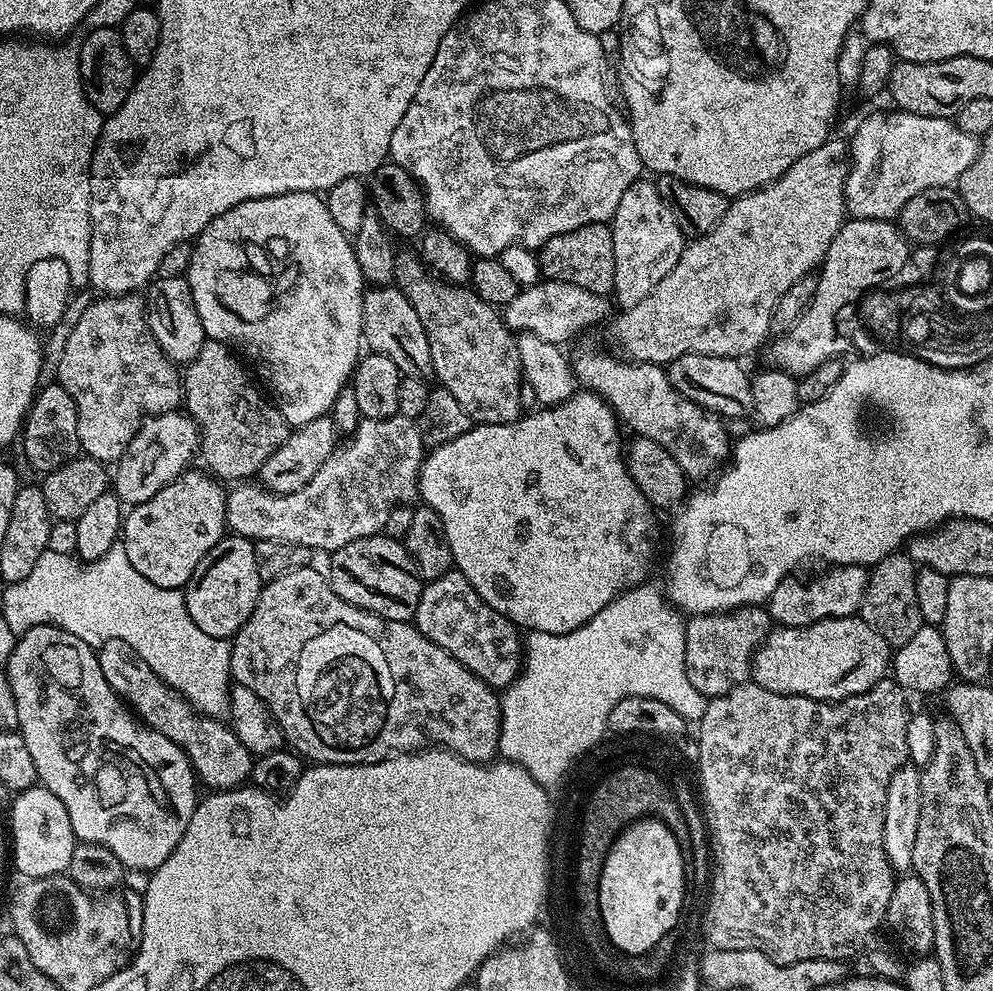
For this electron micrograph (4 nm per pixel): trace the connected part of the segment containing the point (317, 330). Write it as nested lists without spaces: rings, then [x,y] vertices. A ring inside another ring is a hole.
[[[291,192],[270,198],[254,198],[250,202],[242,202],[226,210],[226,214],[211,220],[206,230],[202,230],[196,237],[186,279],[192,291],[194,306],[198,310],[198,318],[202,318],[202,330],[205,337],[235,346],[237,349],[240,347],[252,359],[251,367],[254,372],[254,367],[256,367],[257,372],[255,375],[257,377],[260,375],[268,383],[268,388],[272,391],[271,399],[274,401],[274,406],[288,423],[289,429],[301,428],[306,426],[306,422],[314,422],[314,418],[331,413],[334,398],[338,398],[341,390],[351,381],[352,374],[356,371],[356,365],[362,355],[363,300],[366,281],[358,266],[358,258],[352,249],[349,233],[341,230],[338,222],[334,222],[334,217],[330,215],[328,209],[327,199],[323,195],[314,192]]]

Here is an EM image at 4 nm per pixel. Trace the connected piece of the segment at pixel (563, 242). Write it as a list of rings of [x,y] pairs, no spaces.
[[[607,223],[578,226],[578,230],[558,234],[540,247],[538,257],[543,279],[570,282],[574,286],[601,294],[611,293],[614,289],[614,238]]]

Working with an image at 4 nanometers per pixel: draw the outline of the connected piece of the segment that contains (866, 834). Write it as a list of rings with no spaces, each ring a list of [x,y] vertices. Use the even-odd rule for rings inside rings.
[[[885,678],[878,681],[874,686],[870,686],[870,690],[866,690],[862,694],[854,694],[845,700],[829,702],[827,700],[811,700],[805,696],[787,696],[786,694],[774,694],[770,690],[766,690],[762,686],[758,686],[754,682],[747,684],[739,684],[734,686],[734,690],[730,690],[721,696],[713,696],[708,700],[706,710],[702,714],[702,718],[698,722],[700,728],[700,784],[698,782],[698,792],[704,795],[704,804],[708,807],[708,828],[707,831],[716,837],[717,857],[717,878],[716,878],[716,896],[713,896],[712,912],[709,912],[709,931],[706,940],[713,949],[721,948],[722,950],[758,950],[762,954],[766,954],[766,958],[770,958],[776,964],[797,964],[798,962],[806,962],[814,958],[822,958],[823,960],[838,960],[848,962],[848,959],[855,954],[856,951],[863,949],[868,943],[868,937],[877,931],[876,928],[885,923],[887,908],[890,906],[891,892],[895,888],[898,876],[893,871],[891,862],[887,860],[886,850],[883,848],[883,808],[886,806],[886,792],[890,785],[891,775],[899,768],[905,767],[908,760],[908,751],[906,750],[906,726],[908,725],[908,717],[910,715],[910,707],[908,708],[909,697],[906,695],[901,684],[897,684],[891,678]]]

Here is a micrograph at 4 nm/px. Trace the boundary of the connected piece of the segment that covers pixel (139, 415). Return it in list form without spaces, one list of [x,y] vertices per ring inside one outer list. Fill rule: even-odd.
[[[104,294],[96,299],[100,300],[72,321],[70,339],[56,367],[56,380],[74,398],[81,453],[108,466],[122,458],[149,416],[181,407],[182,376],[148,331],[146,304],[139,295]]]

